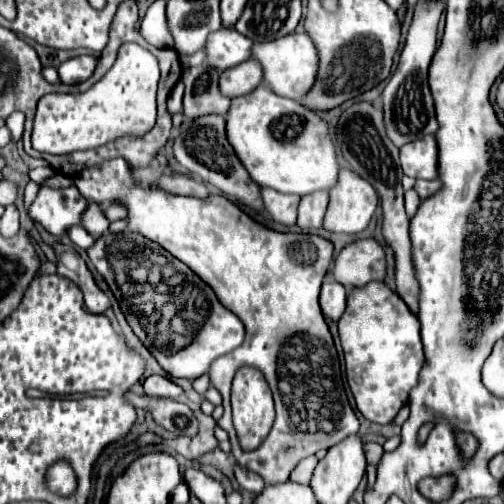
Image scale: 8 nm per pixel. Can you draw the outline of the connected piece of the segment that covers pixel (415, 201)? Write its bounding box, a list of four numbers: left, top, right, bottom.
[404,190,420,218]

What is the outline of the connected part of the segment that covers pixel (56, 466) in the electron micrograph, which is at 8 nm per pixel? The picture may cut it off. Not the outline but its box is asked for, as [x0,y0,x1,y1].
[44,460,78,498]

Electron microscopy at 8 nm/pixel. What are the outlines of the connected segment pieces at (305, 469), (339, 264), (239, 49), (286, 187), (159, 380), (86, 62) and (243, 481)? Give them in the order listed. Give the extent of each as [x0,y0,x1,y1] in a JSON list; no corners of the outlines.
[[290,456,318,484],[332,240,386,288],[206,28,252,70],[226,84,340,196],[144,374,184,400],[58,56,96,84],[234,466,266,494]]

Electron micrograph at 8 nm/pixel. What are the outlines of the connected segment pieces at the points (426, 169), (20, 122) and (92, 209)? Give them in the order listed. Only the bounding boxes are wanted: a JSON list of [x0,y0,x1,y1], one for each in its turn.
[[400,136,438,180],[6,112,26,142],[82,204,108,238]]

